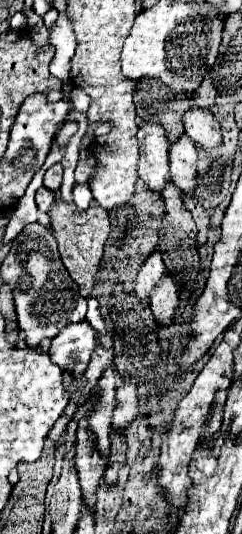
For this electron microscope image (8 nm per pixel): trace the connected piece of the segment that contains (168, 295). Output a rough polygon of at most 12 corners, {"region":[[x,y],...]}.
{"region":[[166,273],[150,293],[158,323],[172,323],[178,287]]}

